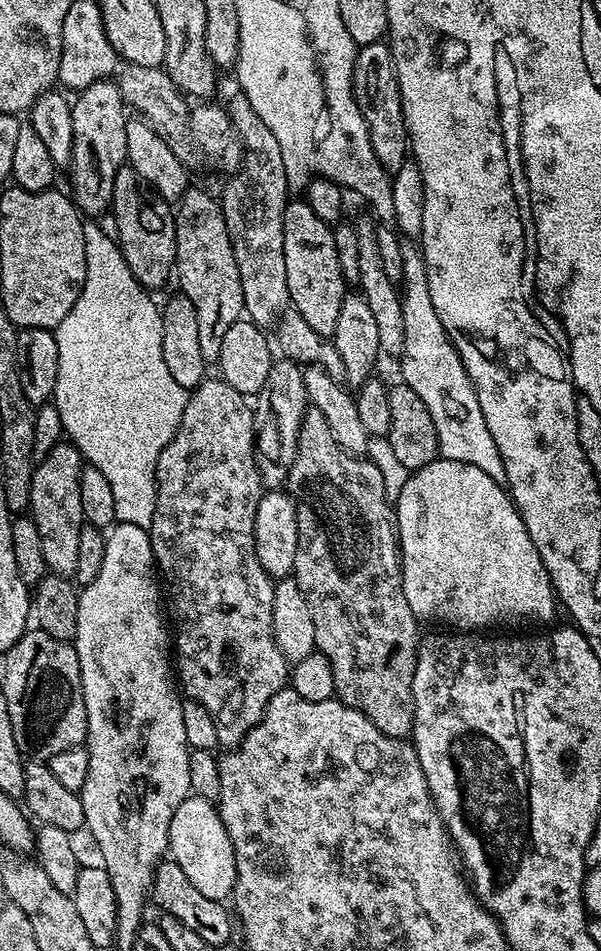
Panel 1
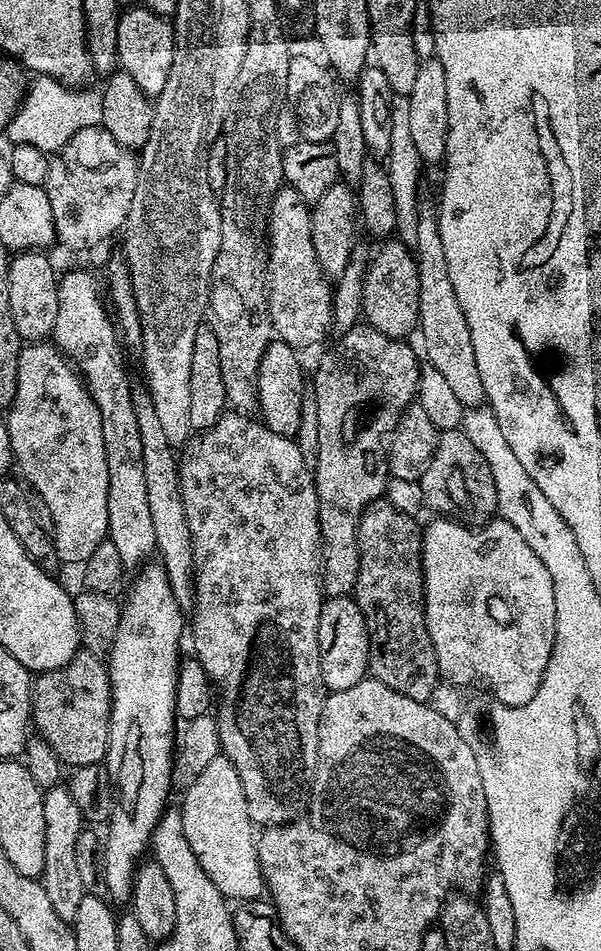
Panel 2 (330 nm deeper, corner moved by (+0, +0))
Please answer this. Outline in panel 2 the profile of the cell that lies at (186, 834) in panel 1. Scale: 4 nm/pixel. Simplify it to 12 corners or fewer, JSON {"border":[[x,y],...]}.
{"border":[[215,756],[179,813],[195,857],[225,899],[266,885],[233,763]]}

